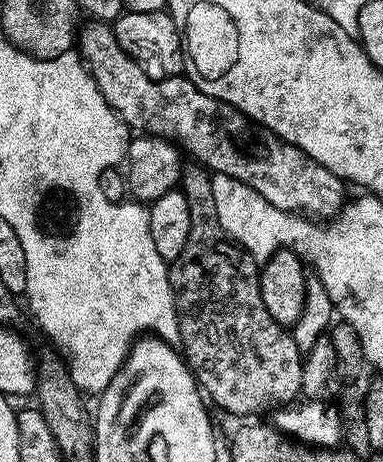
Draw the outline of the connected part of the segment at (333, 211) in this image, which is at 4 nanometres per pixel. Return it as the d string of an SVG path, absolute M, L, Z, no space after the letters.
M94 19L88 20L77 34L77 49L87 68L91 70L91 77L97 83L101 95L107 100L111 110L121 120L127 122L132 130L178 142L188 154L191 152L199 160L196 162L200 166L206 167L212 174L229 175L253 187L253 191L257 191L261 199L273 203L273 207L281 207L281 211L297 213L301 217L310 217L311 220L320 223L330 222L339 216L339 211L345 204L345 196L343 197L345 182L337 175L333 175L333 171L329 171L324 165L305 155L305 151L301 151L297 146L276 137L274 133L264 132L263 141L257 142L254 149L251 146L252 126L240 109L205 95L205 91L198 89L183 75L167 75L162 78L164 81L154 81L147 74L150 72L134 57L130 57L121 47L121 43L117 43L115 30L110 24Z

